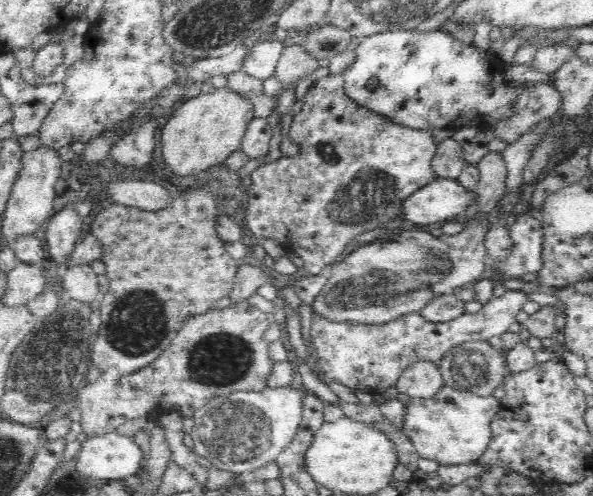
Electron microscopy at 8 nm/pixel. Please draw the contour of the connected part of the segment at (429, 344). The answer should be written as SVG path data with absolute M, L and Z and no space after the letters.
M323 270L319 275L309 275L306 276L303 275L302 278L300 278L297 281L294 281L294 290L298 297L301 299L302 303L305 303L306 305L309 305L311 307L311 310L313 312L313 321L312 321L312 327L310 329L310 336L312 337L312 343L316 349L318 361L317 365L319 370L321 370L322 373L325 374L329 380L332 380L333 382L341 383L341 385L345 385L345 387L349 387L349 389L352 389L353 391L356 389L361 389L363 392L367 392L370 394L375 393L376 390L387 390L387 389L395 389L396 382L399 380L399 377L403 374L403 371L407 369L407 367L411 367L412 363L415 363L416 361L430 361L435 362L435 364L439 365L440 359L444 357L445 354L448 353L449 350L452 350L453 347L457 347L460 344L464 344L467 342L479 342L479 341L485 341L488 339L491 339L491 337L495 337L495 335L503 335L503 333L509 331L509 327L511 327L511 324L515 322L515 316L519 311L522 310L523 304L528 300L527 299L527 293L523 292L522 290L507 290L504 295L501 295L500 297L494 297L489 303L486 303L483 305L483 307L476 313L473 314L463 314L461 317L457 317L457 319L451 319L451 321L445 322L445 323L433 323L429 320L426 320L421 316L420 312L417 313L411 313L409 315L403 315L400 318L393 319L393 321L388 321L387 323L381 323L381 325L369 325L367 323L351 323L349 321L329 321L328 319L325 319L322 315L318 315L318 313L314 313L314 309L312 309L312 303L315 301L316 297L320 294L321 286L326 284L328 281L328 277L330 276L329 270Z

